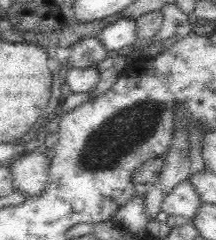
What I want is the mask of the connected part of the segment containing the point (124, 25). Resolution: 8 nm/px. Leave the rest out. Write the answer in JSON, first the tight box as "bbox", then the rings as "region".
{"bbox":[97,17,138,52],"region":[[[126,17],[117,19],[103,27],[97,38],[107,51],[126,52],[138,41],[136,22]]]}

